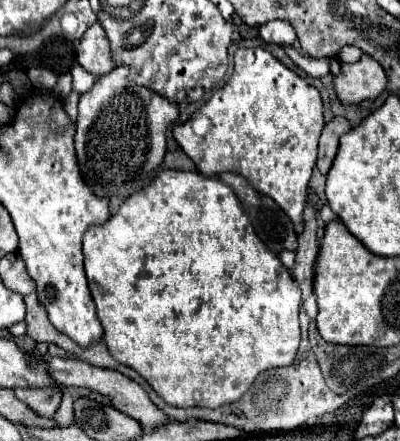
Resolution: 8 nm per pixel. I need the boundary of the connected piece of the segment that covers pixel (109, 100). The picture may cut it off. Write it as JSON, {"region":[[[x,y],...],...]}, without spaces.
{"region":[[[116,66],[112,72],[100,76],[94,86],[80,96],[78,102],[78,130],[76,130],[76,156],[84,180],[96,190],[98,196],[120,196],[128,198],[130,194],[142,190],[148,184],[150,174],[162,164],[166,152],[166,128],[178,118],[178,104],[160,96],[144,86],[134,84],[130,78],[128,66]]]}

